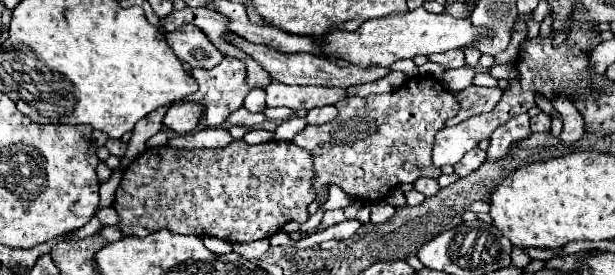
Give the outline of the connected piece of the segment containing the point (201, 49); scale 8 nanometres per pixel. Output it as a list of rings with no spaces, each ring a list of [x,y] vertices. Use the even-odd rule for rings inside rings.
[[[182,25],[172,33],[166,33],[166,41],[174,55],[190,67],[212,69],[222,61],[222,53],[210,43],[210,39],[194,25]]]

